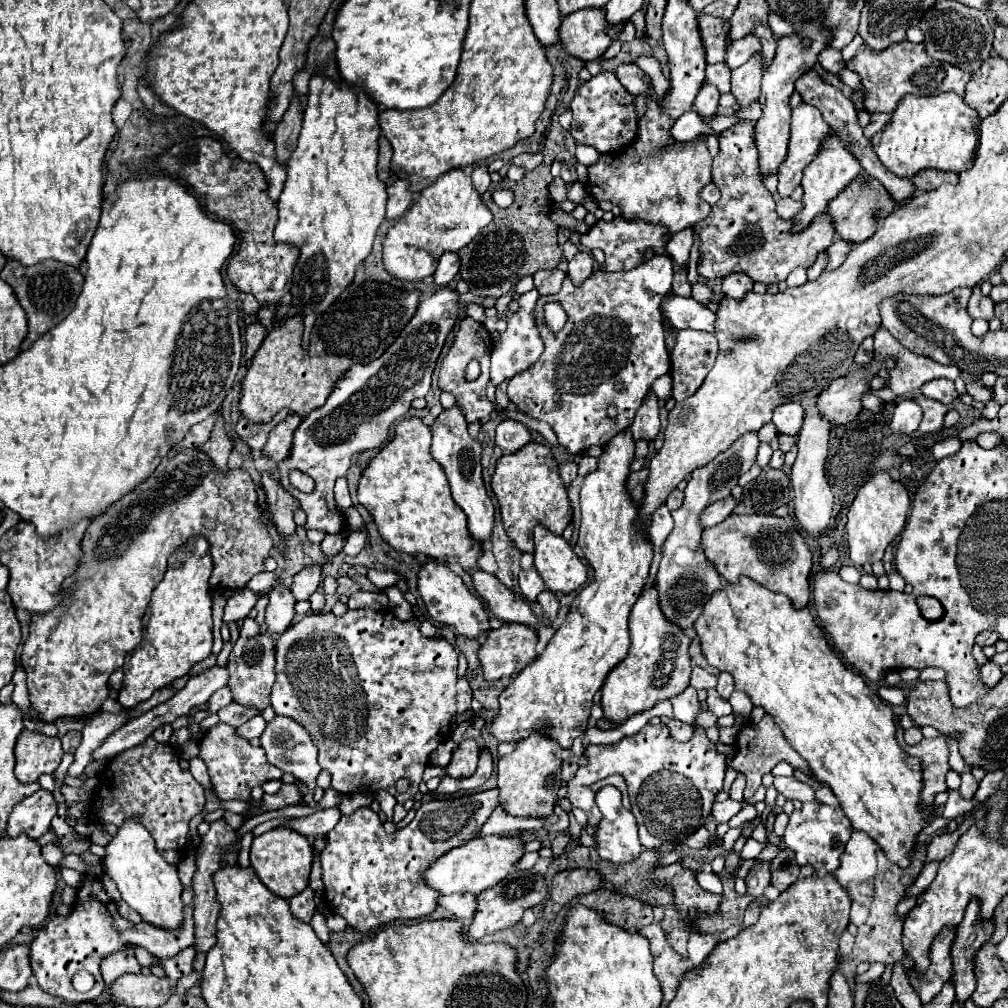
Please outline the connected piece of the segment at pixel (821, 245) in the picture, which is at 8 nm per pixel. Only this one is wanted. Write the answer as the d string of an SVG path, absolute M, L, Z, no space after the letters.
M756 101L746 109L738 109L734 115L740 121L720 133L720 153L712 159L712 183L720 189L722 197L712 207L710 215L692 227L702 241L698 275L704 279L720 279L728 273L742 271L754 281L778 283L786 279L794 267L810 265L818 251L826 251L834 241L834 227L824 213L816 217L802 233L790 235L790 221L782 221L776 215L774 197L764 187L758 173L754 127L762 115L762 109Z

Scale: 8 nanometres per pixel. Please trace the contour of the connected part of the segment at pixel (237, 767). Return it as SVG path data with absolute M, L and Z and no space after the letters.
M218 723L216 727L212 727L210 731L204 733L204 737L200 741L200 759L206 763L214 793L220 799L248 801L252 787L264 785L266 781L272 781L272 779L280 781L284 775L284 771L280 771L278 767L268 763L262 747L252 747L246 739L236 737L234 727L226 725L226 723Z

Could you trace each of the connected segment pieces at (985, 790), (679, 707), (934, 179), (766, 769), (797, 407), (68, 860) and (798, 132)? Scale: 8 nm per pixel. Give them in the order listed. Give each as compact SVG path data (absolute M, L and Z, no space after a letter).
M990 771L990 773L986 773L986 777L980 781L978 791L976 791L976 795L974 795L976 801L984 803L990 795L994 795L994 793L998 791L1000 781L1002 781L1002 771Z
M688 687L680 697L672 699L672 705L674 705L674 717L676 719L680 717L678 721L696 727L696 717L702 711L702 707L700 707L700 701L696 697L696 689L694 687Z
M924 169L920 173L914 175L912 183L918 191L932 191L944 183L956 183L958 175L956 173L944 173L944 171L936 171L936 169Z
M764 715L760 723L746 723L744 729L740 729L738 739L736 739L736 755L732 759L732 767L736 771L742 771L748 779L746 789L744 789L746 801L750 801L754 797L756 789L762 785L762 775L770 773L774 769L774 765L780 761L790 763L794 769L800 769L806 775L812 775L812 771L808 771L808 763L804 763L804 759L800 759L800 755L792 747L788 747L788 749L780 749L780 747L788 747L788 741L784 739L782 731L776 727L776 723L770 715Z
M788 401L776 407L772 413L772 421L780 433L786 435L798 435L800 423L804 423L804 409L798 401Z
M74 854L65 855L62 859L61 867L71 868L83 874L88 871L88 867L86 867L85 863L80 859L79 856Z
M800 103L796 109L792 109L788 157L780 165L778 173L780 197L788 197L794 191L794 187L800 185L802 171L816 159L822 143L830 135L832 129L828 123L824 123L818 107Z

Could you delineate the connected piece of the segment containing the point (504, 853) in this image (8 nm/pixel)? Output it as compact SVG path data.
M498 835L476 837L436 859L436 863L432 863L428 871L424 871L424 883L428 883L428 887L436 889L440 895L452 895L452 893L478 895L480 891L494 887L500 879L504 879L520 857L522 857L522 843L516 837L512 839L504 839Z

